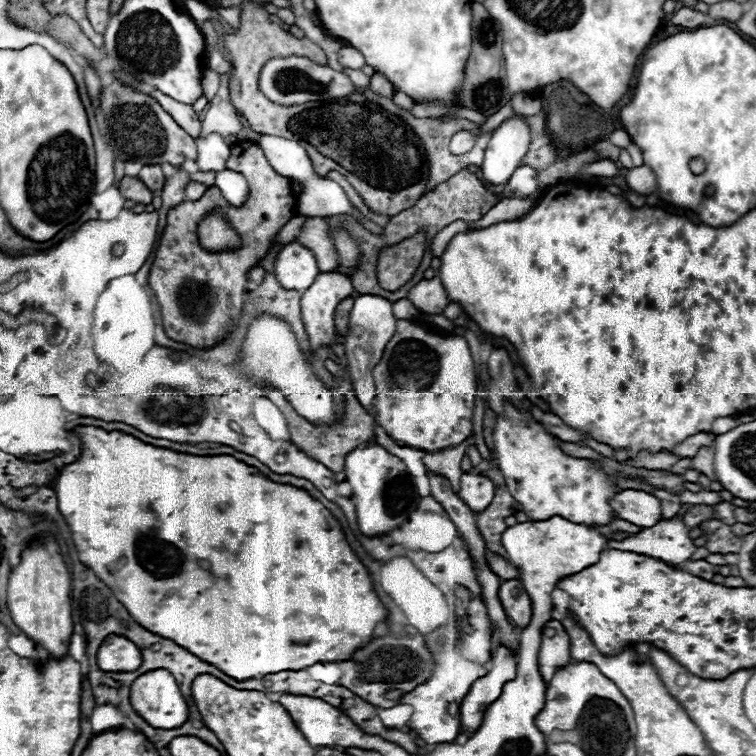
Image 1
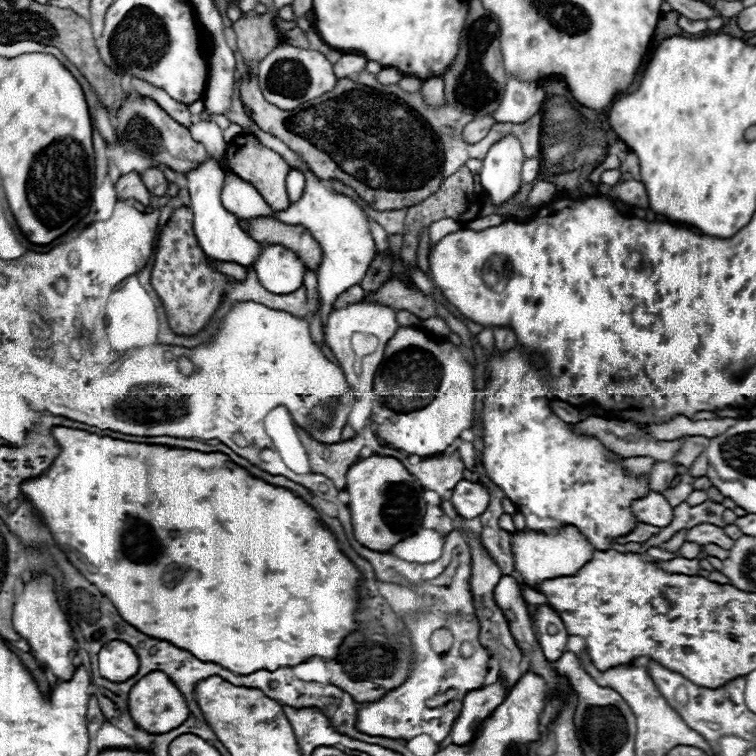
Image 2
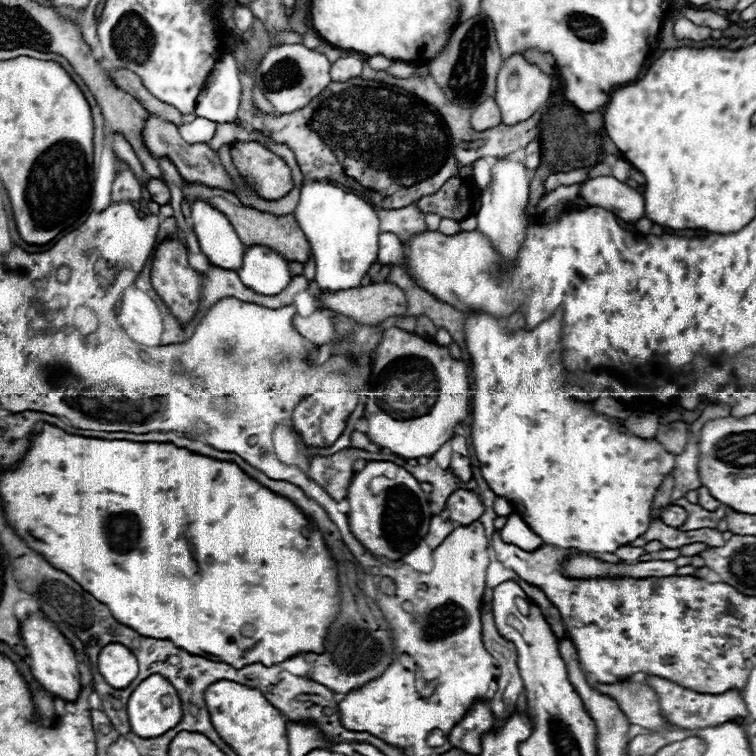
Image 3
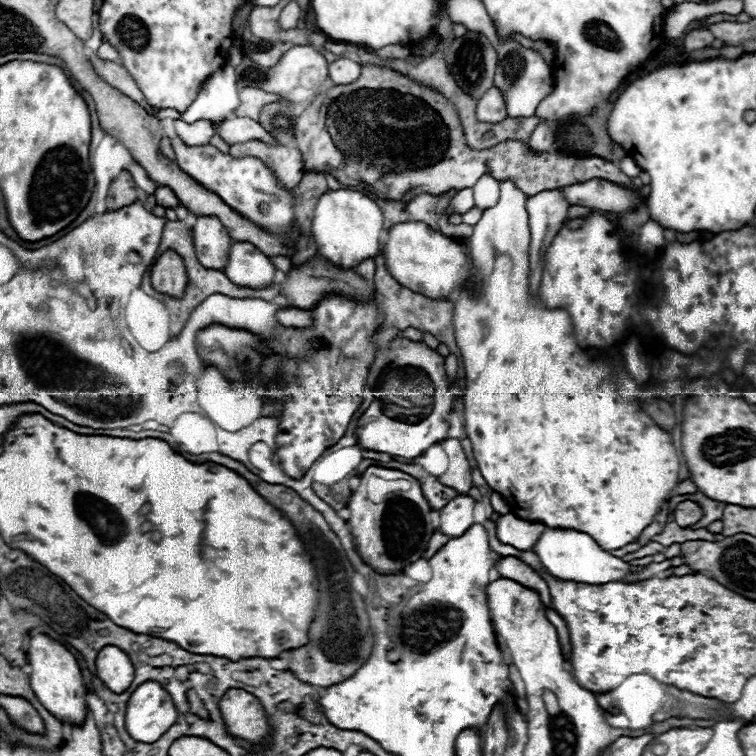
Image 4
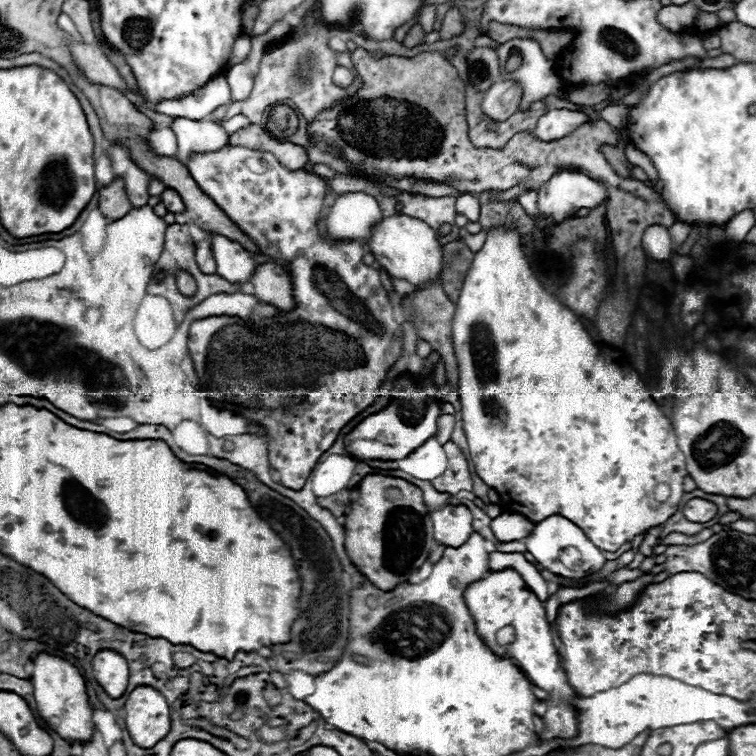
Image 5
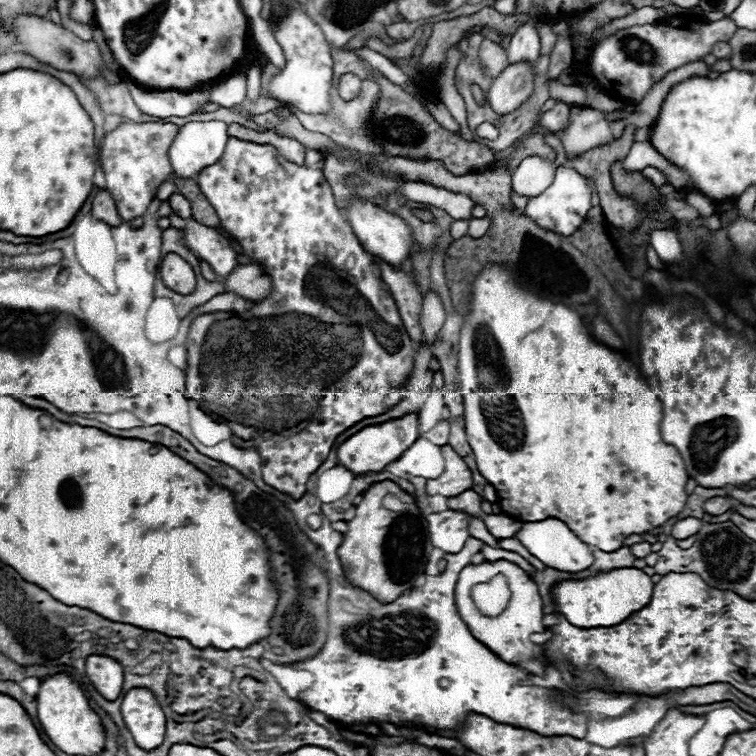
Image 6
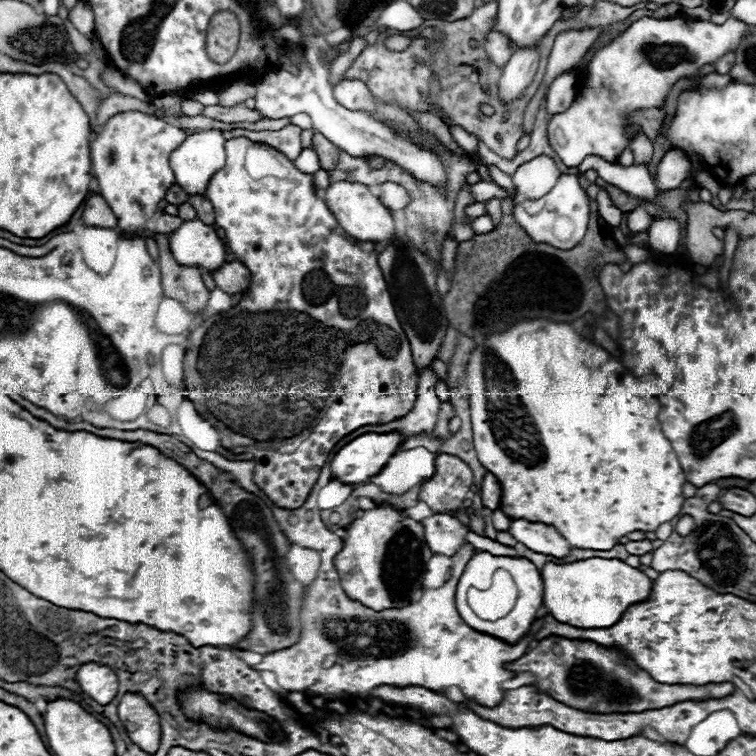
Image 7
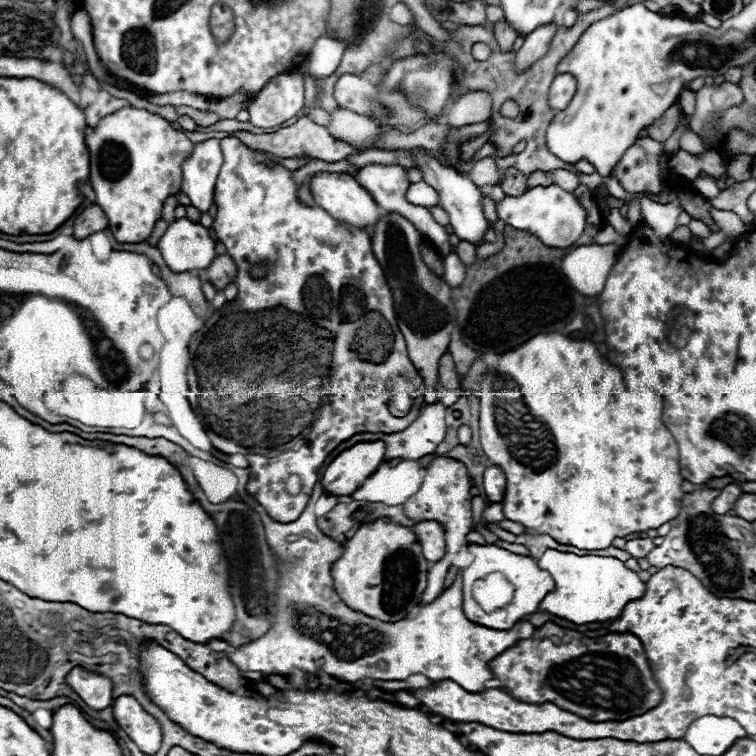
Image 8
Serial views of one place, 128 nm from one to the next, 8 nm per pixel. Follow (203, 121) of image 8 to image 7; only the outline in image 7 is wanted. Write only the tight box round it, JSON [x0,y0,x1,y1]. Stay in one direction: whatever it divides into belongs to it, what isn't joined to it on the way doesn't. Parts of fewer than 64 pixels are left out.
[202,104,262,122]

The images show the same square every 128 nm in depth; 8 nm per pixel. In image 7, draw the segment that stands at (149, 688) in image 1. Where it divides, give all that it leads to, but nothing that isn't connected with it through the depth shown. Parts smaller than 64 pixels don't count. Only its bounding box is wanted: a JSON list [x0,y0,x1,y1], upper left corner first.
[118,692,160,754]

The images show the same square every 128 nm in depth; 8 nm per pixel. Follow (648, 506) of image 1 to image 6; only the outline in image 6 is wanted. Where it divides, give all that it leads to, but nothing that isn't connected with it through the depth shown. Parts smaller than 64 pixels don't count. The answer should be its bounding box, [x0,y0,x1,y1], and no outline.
[704,496,740,516]

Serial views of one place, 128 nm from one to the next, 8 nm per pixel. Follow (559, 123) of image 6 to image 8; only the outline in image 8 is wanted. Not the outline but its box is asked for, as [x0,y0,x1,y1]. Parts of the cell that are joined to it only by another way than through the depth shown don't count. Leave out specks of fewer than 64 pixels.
[548,74,576,112]

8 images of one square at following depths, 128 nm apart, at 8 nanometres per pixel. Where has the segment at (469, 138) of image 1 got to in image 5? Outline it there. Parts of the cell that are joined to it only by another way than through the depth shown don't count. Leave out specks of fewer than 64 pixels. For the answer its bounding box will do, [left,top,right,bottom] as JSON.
[482,80,522,122]

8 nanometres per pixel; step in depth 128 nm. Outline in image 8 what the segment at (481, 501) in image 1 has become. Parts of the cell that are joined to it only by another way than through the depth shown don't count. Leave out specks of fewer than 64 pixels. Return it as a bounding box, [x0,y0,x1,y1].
[414,520,446,562]

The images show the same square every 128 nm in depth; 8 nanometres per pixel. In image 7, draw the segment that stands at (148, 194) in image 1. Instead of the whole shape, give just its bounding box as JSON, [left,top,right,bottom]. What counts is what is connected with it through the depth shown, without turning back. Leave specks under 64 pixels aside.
[82,196,116,228]

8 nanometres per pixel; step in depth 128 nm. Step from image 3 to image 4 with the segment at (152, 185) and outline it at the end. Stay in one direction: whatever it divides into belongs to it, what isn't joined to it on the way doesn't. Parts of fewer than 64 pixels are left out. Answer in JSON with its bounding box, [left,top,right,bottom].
[154,186,180,208]

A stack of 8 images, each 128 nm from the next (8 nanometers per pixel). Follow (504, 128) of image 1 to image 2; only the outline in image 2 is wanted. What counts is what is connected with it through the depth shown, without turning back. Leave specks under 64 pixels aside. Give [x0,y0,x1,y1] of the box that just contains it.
[480,136,524,206]

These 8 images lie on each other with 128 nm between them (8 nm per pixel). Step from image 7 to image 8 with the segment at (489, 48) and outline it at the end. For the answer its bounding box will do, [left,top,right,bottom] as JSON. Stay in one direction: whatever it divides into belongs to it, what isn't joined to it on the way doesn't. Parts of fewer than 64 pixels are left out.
[494,20,518,52]

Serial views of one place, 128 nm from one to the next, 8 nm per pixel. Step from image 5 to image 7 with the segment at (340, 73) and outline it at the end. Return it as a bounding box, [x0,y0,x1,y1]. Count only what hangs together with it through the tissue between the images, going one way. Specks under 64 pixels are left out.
[334,80,376,112]

